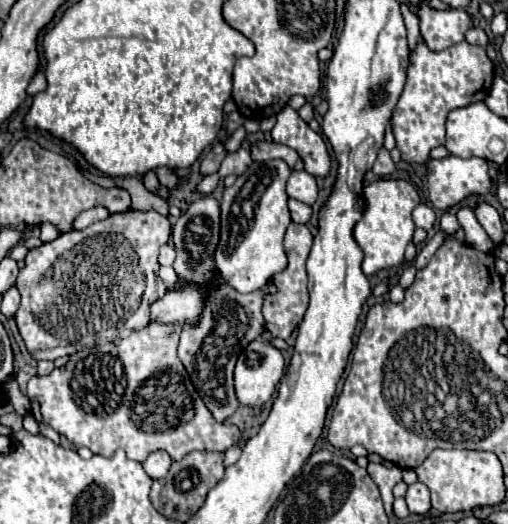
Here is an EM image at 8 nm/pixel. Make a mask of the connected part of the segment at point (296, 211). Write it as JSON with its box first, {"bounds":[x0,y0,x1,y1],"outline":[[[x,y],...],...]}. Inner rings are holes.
{"bounds":[288,198,312,224],"outline":[[[294,198],[288,200],[288,210],[290,210],[292,220],[298,222],[298,224],[306,224],[310,220],[310,214],[312,214],[312,208],[308,204],[302,204],[302,202],[294,200]]]}

